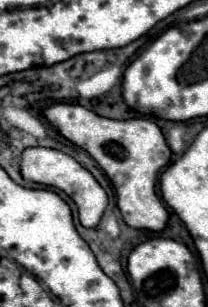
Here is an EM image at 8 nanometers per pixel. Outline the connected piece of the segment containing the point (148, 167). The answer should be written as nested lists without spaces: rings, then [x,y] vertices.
[[[56,103],[44,111],[44,117],[74,145],[86,149],[90,157],[106,171],[116,187],[116,203],[124,221],[134,229],[162,231],[168,223],[168,211],[156,195],[156,177],[168,165],[172,153],[160,127],[148,119],[114,121],[96,115],[94,111],[72,105]]]

